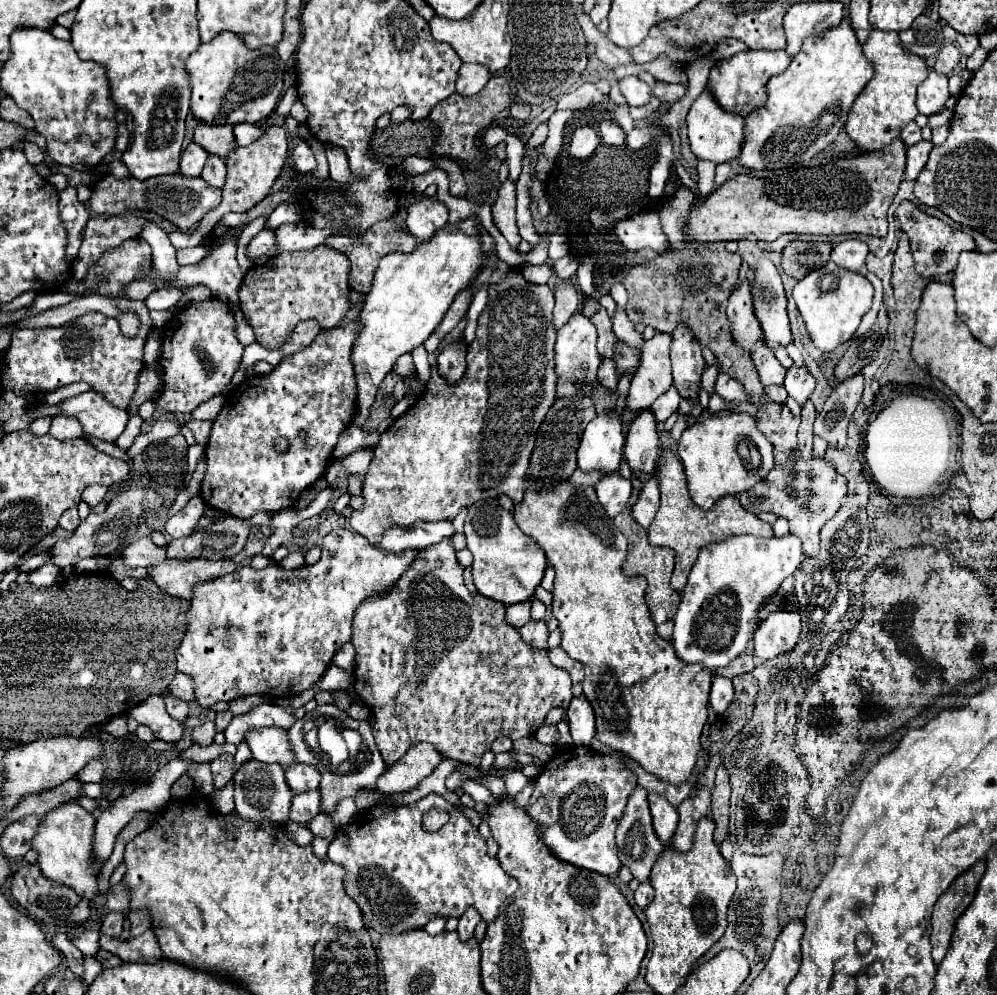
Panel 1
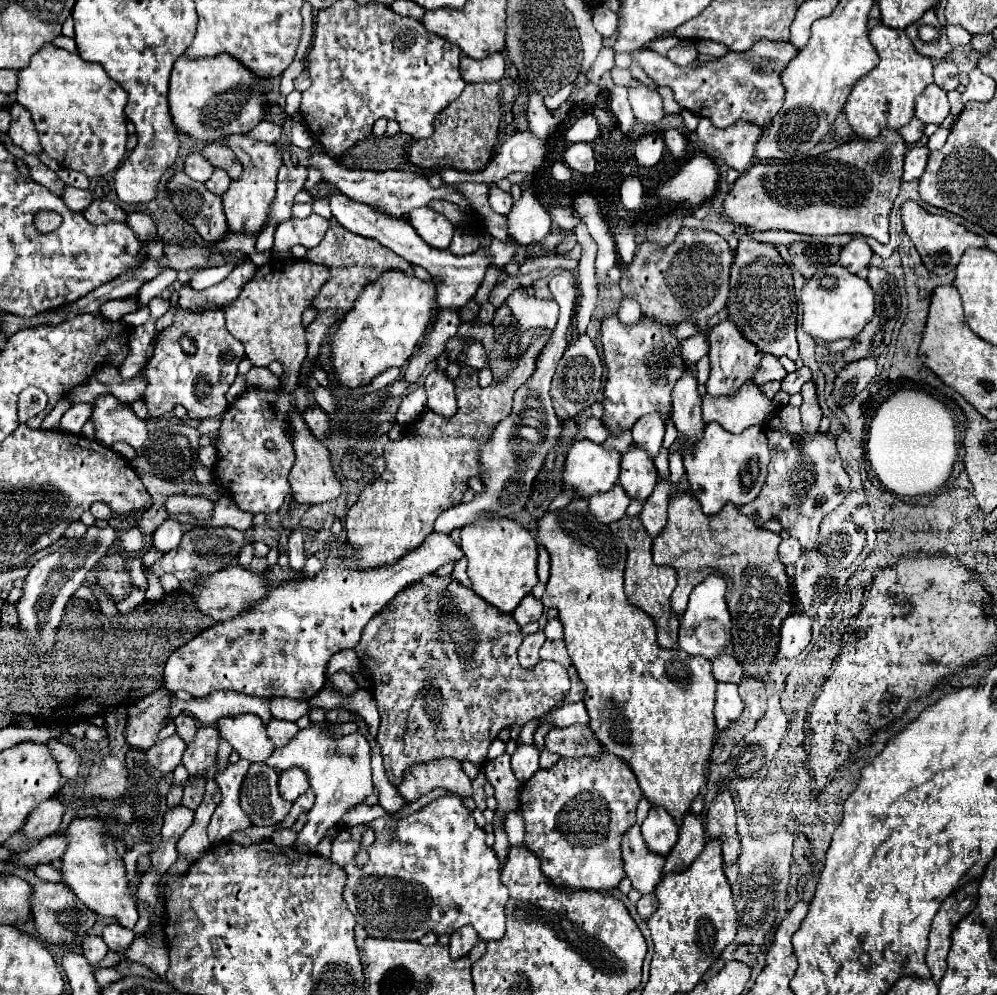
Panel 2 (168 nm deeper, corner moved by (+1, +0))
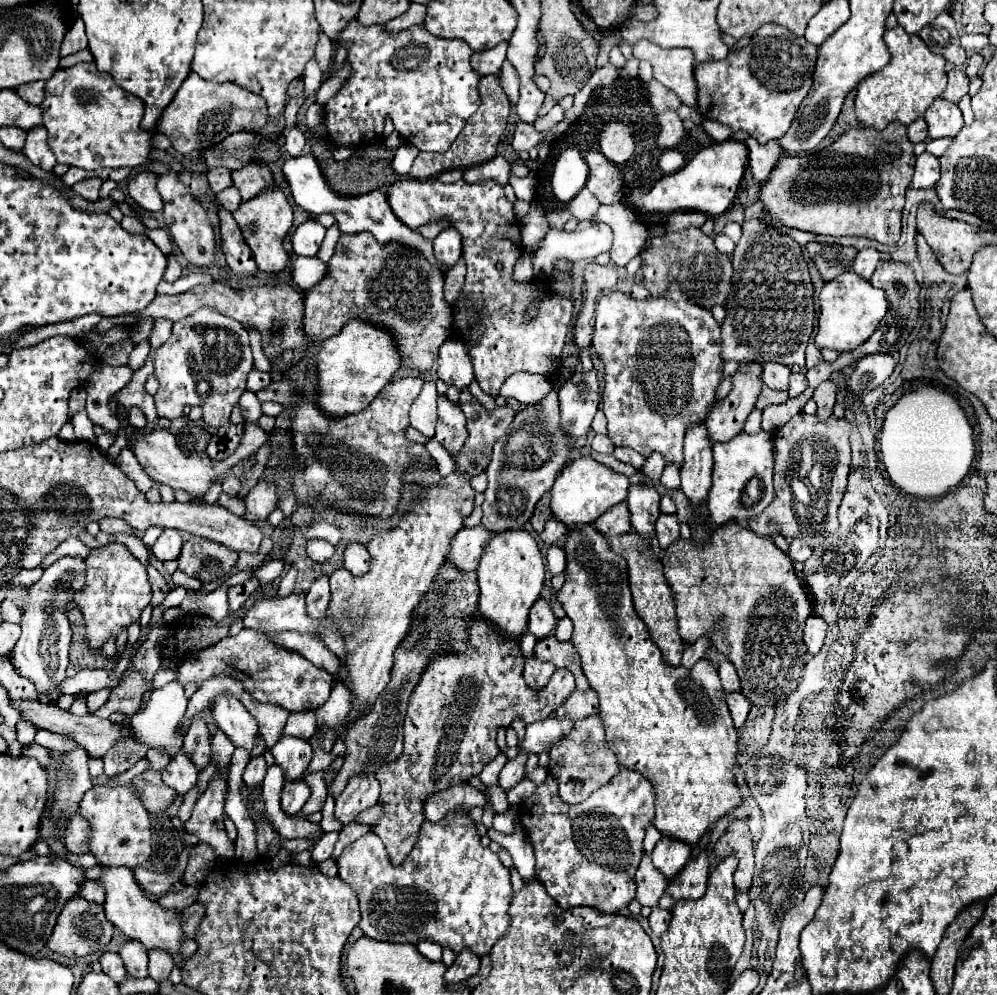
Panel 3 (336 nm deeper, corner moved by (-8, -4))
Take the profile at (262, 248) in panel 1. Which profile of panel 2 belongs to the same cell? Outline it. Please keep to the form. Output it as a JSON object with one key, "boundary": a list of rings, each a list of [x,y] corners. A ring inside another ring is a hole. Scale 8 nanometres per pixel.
{"boundary":[[[311,213],[307,219],[287,219],[277,225],[275,229],[275,243],[273,253],[289,251],[293,245],[303,245],[307,249],[317,247],[327,233],[329,219]]]}

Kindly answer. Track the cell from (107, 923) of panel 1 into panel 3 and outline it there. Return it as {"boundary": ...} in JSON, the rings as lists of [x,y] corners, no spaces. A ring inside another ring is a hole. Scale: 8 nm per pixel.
{"boundary":[[[128,941],[120,949],[120,957],[126,965],[126,971],[134,979],[148,977],[148,951],[138,941]]]}

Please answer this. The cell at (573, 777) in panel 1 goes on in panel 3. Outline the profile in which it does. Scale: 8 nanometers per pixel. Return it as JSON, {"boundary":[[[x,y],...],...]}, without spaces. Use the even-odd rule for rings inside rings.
{"boundary":[[[622,769],[608,785],[600,787],[594,795],[578,805],[568,805],[558,795],[558,785],[552,775],[546,777],[538,789],[520,803],[518,817],[520,825],[526,829],[526,835],[532,841],[536,855],[536,875],[538,881],[546,887],[548,895],[562,909],[570,907],[594,907],[600,913],[618,913],[626,907],[636,895],[636,867],[642,859],[642,839],[646,835],[646,827],[652,823],[654,815],[654,791],[652,783],[648,783],[640,773]]]}

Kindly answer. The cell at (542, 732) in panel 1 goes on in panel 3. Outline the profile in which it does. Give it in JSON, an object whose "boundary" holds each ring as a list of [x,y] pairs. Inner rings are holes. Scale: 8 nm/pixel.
{"boundary":[[[590,715],[586,719],[574,721],[574,729],[564,739],[560,739],[560,743],[556,743],[556,747],[552,747],[548,755],[550,755],[548,771],[558,783],[560,797],[570,805],[584,801],[596,789],[610,783],[612,777],[616,777],[620,771],[616,755],[606,745],[600,715]]]}

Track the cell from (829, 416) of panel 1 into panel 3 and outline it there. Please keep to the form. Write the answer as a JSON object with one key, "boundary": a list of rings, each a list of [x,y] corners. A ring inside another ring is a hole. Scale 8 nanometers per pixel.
{"boundary":[[[872,353],[858,359],[850,379],[850,387],[856,393],[864,393],[882,385],[894,371],[896,361],[888,353]]]}

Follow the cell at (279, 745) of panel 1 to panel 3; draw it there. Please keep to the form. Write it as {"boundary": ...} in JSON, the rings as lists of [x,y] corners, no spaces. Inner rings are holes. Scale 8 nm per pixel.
{"boundary":[[[230,693],[216,695],[210,711],[218,729],[222,729],[236,747],[254,749],[258,739],[258,725],[236,697]]]}

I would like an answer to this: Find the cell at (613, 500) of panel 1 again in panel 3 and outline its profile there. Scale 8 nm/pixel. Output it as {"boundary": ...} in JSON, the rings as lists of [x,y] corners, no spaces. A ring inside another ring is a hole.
{"boundary":[[[618,503],[616,507],[608,509],[596,523],[594,527],[604,535],[604,537],[614,537],[614,535],[624,535],[630,533],[630,511],[626,507],[626,503]]]}

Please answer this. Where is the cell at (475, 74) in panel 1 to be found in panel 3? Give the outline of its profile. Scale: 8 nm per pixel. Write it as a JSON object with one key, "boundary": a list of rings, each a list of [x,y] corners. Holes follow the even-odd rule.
{"boundary":[[[498,43],[494,49],[478,51],[472,55],[472,69],[480,75],[496,75],[506,59],[506,47],[508,43]]]}

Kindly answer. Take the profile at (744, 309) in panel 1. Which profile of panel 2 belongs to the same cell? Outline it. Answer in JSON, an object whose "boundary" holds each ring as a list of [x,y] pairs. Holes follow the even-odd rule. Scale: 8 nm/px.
{"boundary":[[[723,319],[719,325],[713,327],[709,339],[709,361],[711,361],[711,377],[707,381],[707,393],[711,395],[729,395],[737,391],[745,381],[753,379],[755,369],[763,357],[761,349],[755,347],[749,339],[743,339],[743,333],[731,323],[731,319]]]}

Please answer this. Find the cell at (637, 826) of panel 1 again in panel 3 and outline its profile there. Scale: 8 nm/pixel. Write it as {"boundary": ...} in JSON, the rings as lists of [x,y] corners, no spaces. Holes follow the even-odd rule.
{"boundary":[[[644,855],[636,873],[636,885],[638,885],[636,899],[640,901],[640,905],[654,907],[668,887],[668,879],[664,879],[664,875],[652,865],[650,857]]]}

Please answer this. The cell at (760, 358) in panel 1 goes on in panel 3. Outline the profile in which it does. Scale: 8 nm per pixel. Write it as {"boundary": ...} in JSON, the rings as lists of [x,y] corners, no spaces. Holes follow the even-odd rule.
{"boundary":[[[766,363],[762,371],[762,381],[770,389],[786,389],[788,387],[788,377],[790,377],[790,367],[780,365],[780,363]]]}

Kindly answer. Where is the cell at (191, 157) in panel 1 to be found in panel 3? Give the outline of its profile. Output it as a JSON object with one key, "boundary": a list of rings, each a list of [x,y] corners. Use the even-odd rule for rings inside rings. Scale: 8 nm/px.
{"boundary":[[[216,167],[216,169],[210,169],[208,173],[208,183],[210,183],[210,189],[214,193],[220,193],[222,189],[230,187],[232,185],[232,177],[230,177],[230,171],[224,169],[224,167]]]}

